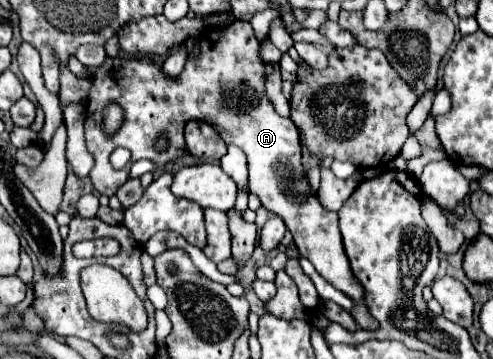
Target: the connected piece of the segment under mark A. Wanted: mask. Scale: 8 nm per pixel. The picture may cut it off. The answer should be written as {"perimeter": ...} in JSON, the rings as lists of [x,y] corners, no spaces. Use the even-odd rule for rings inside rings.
{"perimeter":[[[234,20],[226,28],[204,30],[200,34],[198,42],[200,42],[200,50],[202,50],[200,58],[198,60],[190,58],[178,78],[164,78],[164,72],[158,66],[154,66],[150,60],[122,60],[120,70],[112,68],[112,74],[110,74],[112,80],[100,80],[100,68],[90,70],[92,88],[90,88],[90,96],[88,96],[88,104],[86,104],[86,120],[84,120],[84,130],[86,132],[84,134],[86,134],[86,148],[94,156],[94,168],[90,170],[90,180],[92,180],[94,188],[104,196],[114,196],[116,190],[128,180],[130,166],[124,166],[122,170],[114,170],[110,166],[108,156],[112,154],[114,148],[118,148],[118,146],[128,148],[132,152],[130,164],[136,162],[136,160],[148,158],[156,164],[156,168],[162,168],[166,162],[182,156],[182,152],[184,152],[184,124],[190,118],[200,118],[208,124],[212,124],[216,128],[216,132],[222,134],[224,142],[234,142],[236,146],[240,146],[244,150],[244,154],[248,158],[250,192],[254,192],[260,198],[260,202],[266,210],[284,218],[284,224],[292,232],[300,256],[308,258],[314,264],[316,272],[326,282],[330,282],[334,288],[344,292],[350,300],[354,300],[356,304],[364,302],[362,284],[358,284],[356,276],[352,274],[348,256],[346,256],[344,246],[342,246],[342,236],[340,236],[340,230],[338,230],[338,216],[336,216],[336,212],[328,212],[320,206],[318,198],[314,196],[314,192],[308,186],[306,174],[302,172],[302,162],[300,162],[302,160],[302,150],[300,150],[298,130],[296,130],[296,126],[292,126],[292,122],[288,122],[288,118],[278,116],[276,110],[272,108],[272,104],[266,100],[266,94],[264,94],[264,62],[258,56],[260,42],[254,38],[250,22]],[[112,100],[124,110],[124,124],[120,126],[120,130],[116,134],[108,136],[102,128],[104,126],[102,124],[102,112]],[[160,136],[166,138],[168,148],[158,152],[152,146],[156,144],[156,140]]]}

